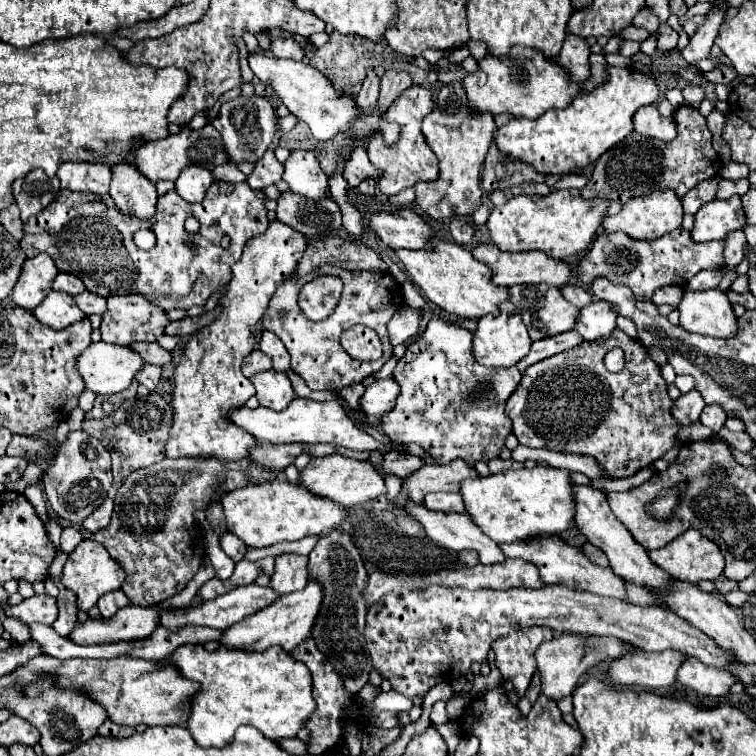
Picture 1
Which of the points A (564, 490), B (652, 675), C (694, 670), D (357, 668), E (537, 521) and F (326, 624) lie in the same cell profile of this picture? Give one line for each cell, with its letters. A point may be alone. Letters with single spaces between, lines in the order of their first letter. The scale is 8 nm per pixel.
A E
B
C
D F

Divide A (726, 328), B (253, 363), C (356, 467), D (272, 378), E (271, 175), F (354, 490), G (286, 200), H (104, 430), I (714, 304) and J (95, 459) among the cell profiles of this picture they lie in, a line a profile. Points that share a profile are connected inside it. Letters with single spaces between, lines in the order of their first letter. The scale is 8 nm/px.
A I
B
C F
D
E
G
H
J

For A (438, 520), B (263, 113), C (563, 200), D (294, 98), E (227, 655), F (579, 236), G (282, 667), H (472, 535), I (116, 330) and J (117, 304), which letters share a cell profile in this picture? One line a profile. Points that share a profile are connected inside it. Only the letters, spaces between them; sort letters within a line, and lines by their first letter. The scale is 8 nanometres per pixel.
A H
B
C F
D
E G
I J

